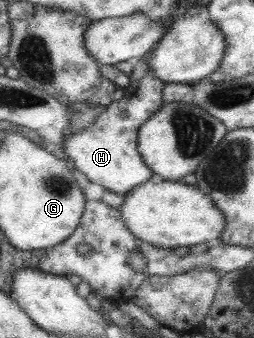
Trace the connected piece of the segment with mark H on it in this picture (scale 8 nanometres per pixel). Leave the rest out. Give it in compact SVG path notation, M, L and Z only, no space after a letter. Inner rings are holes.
M147 52L134 66L130 84L125 87L124 96L108 106L95 106L94 122L83 129L74 131L62 142L62 153L73 167L82 172L90 182L104 189L126 196L134 187L155 178L137 149L139 126L142 126L159 108L163 106L163 86L160 79L150 71L151 52Z

